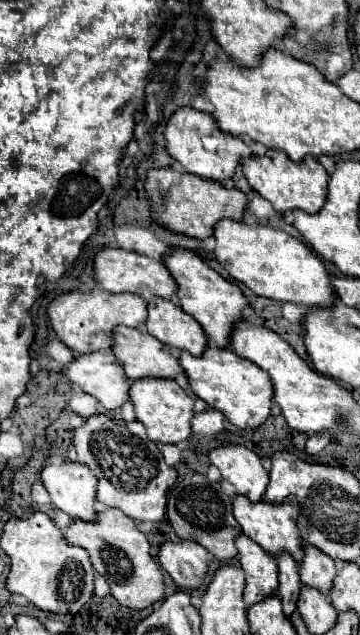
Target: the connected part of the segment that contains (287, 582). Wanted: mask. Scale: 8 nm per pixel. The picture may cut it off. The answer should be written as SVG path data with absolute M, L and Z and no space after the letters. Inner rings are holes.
M288 553L278 555L278 583L280 583L278 597L284 605L286 617L290 617L292 611L296 609L296 599L300 593L300 577L296 571L296 561Z

